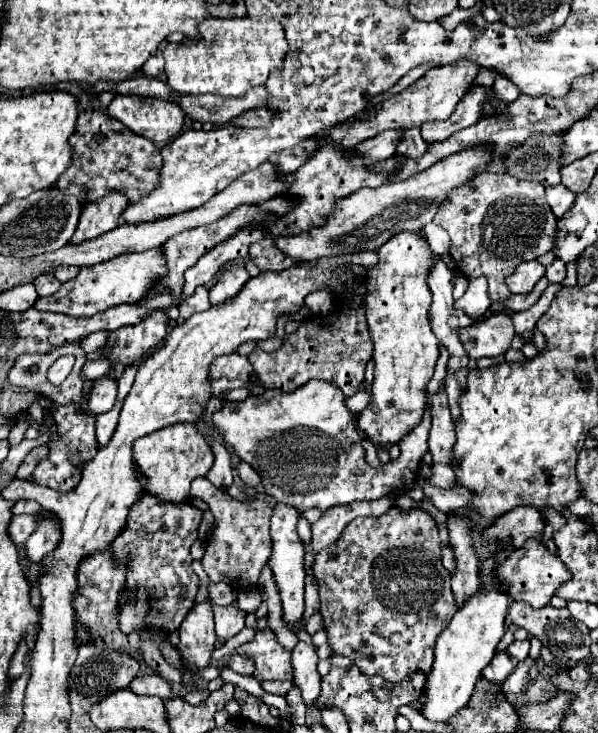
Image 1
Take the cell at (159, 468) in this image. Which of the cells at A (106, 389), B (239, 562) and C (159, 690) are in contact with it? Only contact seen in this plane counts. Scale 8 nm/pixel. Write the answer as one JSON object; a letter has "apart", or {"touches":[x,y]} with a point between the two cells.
{"A":"apart","B":{"touches":[191,483]},"C":"apart"}

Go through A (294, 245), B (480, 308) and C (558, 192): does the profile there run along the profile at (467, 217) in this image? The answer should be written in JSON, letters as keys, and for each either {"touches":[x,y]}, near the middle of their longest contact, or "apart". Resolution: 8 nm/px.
{"A":{"touches":[451,190]},"B":{"touches":[487,284]},"C":{"touches":[548,204]}}

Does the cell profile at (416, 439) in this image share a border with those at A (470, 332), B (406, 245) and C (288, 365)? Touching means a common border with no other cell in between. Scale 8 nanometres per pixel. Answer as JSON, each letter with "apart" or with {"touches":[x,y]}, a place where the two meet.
{"A":"apart","B":{"touches":[414,428]},"C":{"touches":[306,382]}}

